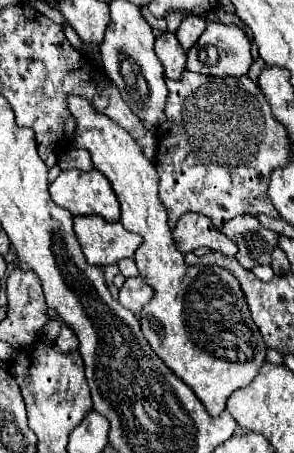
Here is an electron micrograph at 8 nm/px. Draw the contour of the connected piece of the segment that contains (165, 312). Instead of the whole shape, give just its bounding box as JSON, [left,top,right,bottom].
[66,94,266,416]

